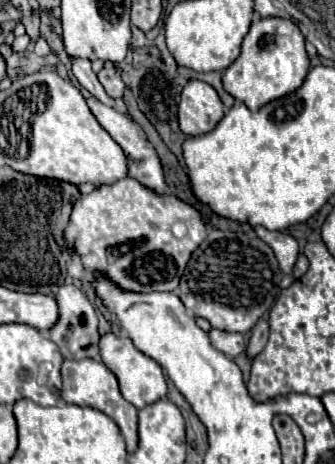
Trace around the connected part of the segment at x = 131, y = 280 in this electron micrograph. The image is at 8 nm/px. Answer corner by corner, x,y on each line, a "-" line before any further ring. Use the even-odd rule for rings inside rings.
123,178
113,184
99,186
91,194
83,194
73,206
71,220
63,236
65,246
81,258
81,264
87,272
109,278
117,288
125,292
173,292
179,286
193,250
205,240
207,226
193,206
181,202
175,196
163,198
159,194
151,194
151,190
133,178
-
177,224
185,226
185,234
175,234
173,228

